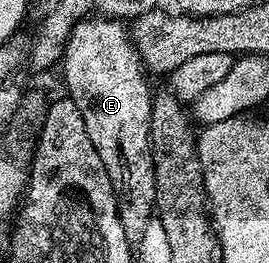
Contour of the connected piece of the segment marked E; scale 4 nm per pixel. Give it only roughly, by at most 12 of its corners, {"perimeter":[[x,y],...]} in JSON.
{"perimeter":[[83,18],[67,97],[112,181],[122,232],[156,209],[154,94],[125,23]]}

